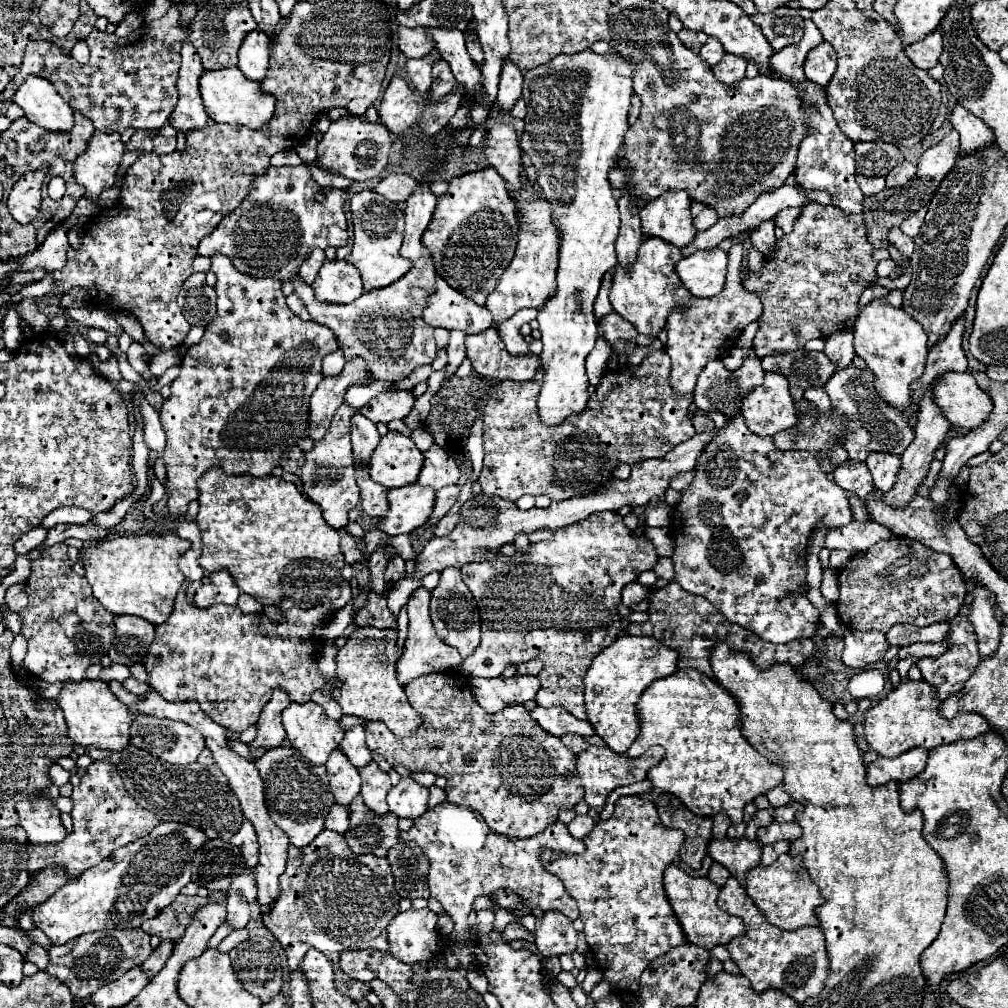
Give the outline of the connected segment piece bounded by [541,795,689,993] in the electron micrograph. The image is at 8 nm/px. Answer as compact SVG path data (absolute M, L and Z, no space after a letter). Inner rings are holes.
M627 795L615 803L613 815L607 821L597 821L595 829L583 839L583 843L587 845L585 855L561 857L551 855L551 851L543 851L541 855L543 865L547 865L565 883L567 893L577 901L581 921L585 923L585 937L591 955L597 961L597 969L601 969L603 979L609 981L613 991L637 993L641 973L655 957L665 955L673 947L689 943L683 935L683 927L677 923L663 887L663 871L679 855L683 841L685 835L681 831L667 829L661 823L651 801L645 801L639 795Z

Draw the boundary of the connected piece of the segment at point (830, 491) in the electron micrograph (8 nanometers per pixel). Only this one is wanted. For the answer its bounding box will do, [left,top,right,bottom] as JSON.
[671,413,851,643]

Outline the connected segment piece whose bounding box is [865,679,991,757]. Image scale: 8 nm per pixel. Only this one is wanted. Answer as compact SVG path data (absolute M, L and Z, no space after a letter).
M925 679L901 681L885 699L867 709L865 713L865 739L873 751L881 757L895 757L911 747L933 749L959 739L975 739L991 729L987 719L977 713L959 713L953 719L945 719L939 713L937 691Z

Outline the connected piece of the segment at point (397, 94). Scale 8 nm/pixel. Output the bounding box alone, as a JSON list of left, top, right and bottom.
[379,77,421,133]

